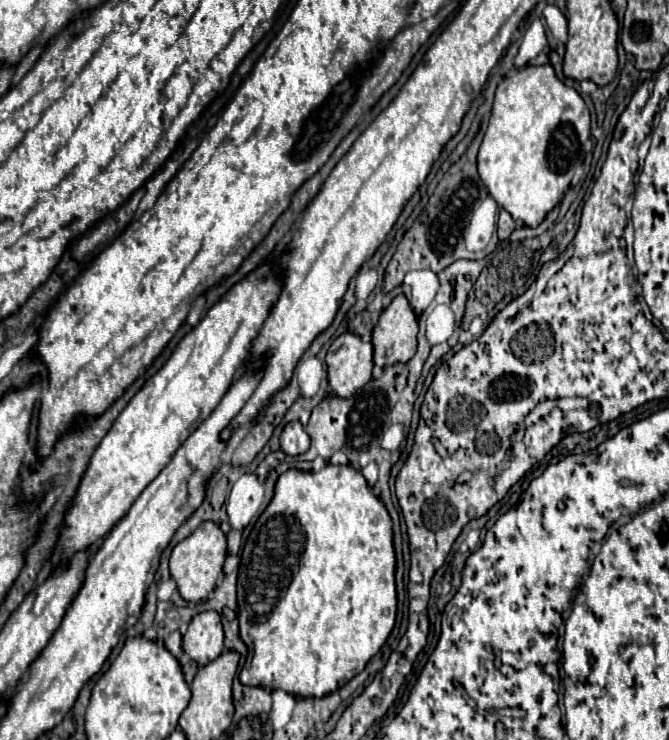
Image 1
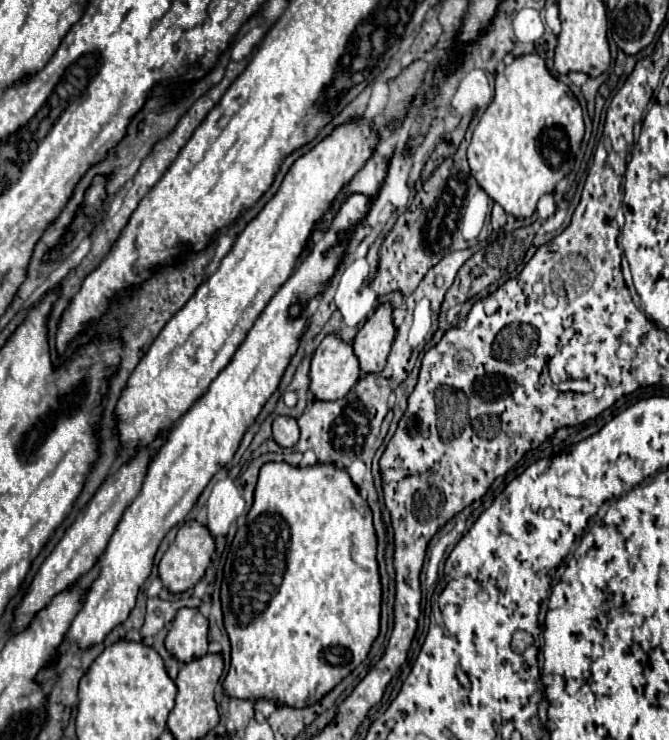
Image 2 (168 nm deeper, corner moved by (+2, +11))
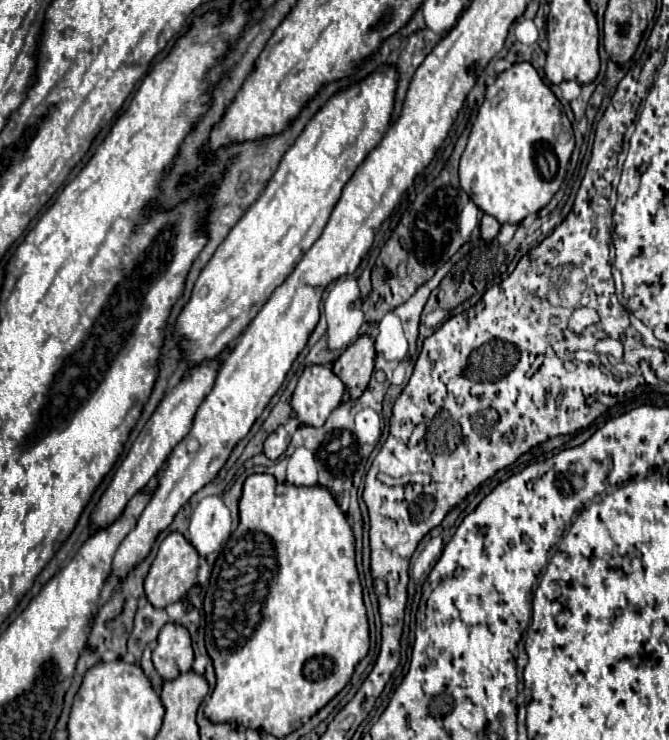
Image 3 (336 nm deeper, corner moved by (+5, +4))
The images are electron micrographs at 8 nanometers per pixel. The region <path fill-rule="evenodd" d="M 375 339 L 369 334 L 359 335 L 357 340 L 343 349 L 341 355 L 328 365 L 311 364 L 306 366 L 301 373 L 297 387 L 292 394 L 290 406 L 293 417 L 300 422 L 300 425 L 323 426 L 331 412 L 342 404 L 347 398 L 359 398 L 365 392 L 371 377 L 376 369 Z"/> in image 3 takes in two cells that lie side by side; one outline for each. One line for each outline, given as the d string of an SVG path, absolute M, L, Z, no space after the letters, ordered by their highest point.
M369 334L359 335L357 340L343 349L331 364L336 376L343 380L350 399L359 398L365 392L376 369L375 339Z
M311 364L304 367L296 386L290 406L293 417L300 422L300 425L323 426L331 412L347 398L345 384L339 376L336 376L331 364Z

